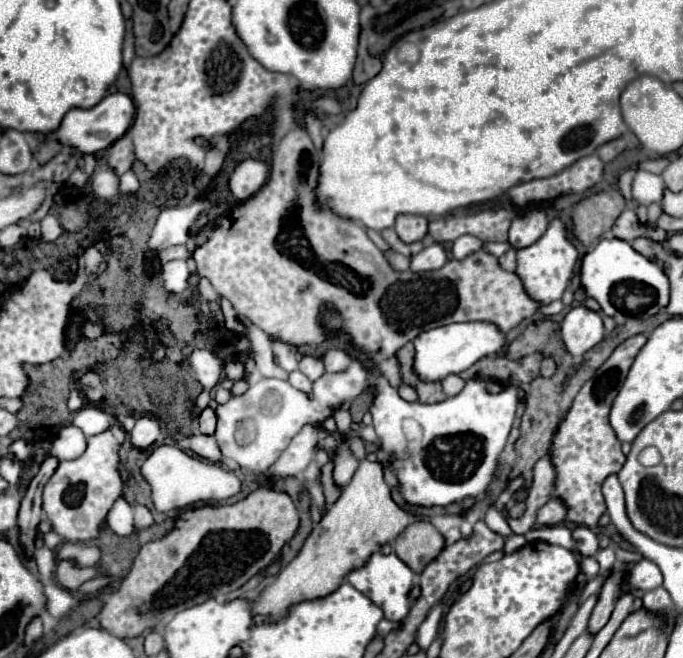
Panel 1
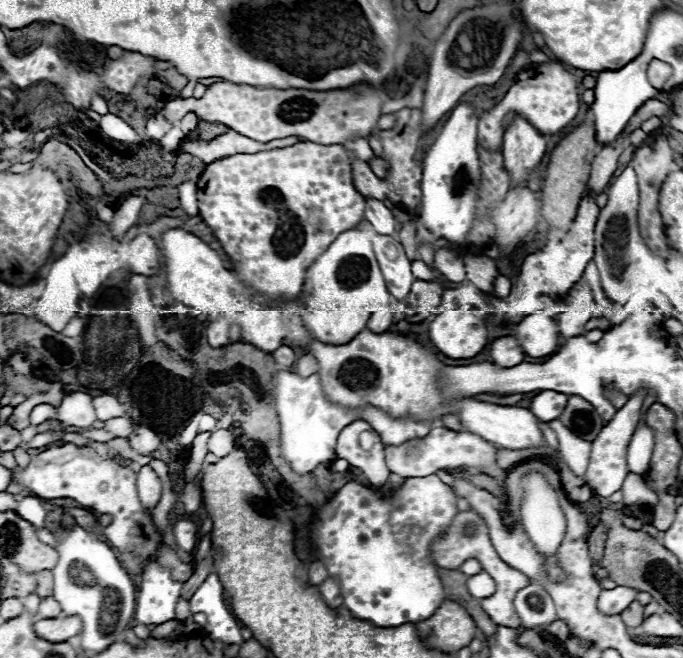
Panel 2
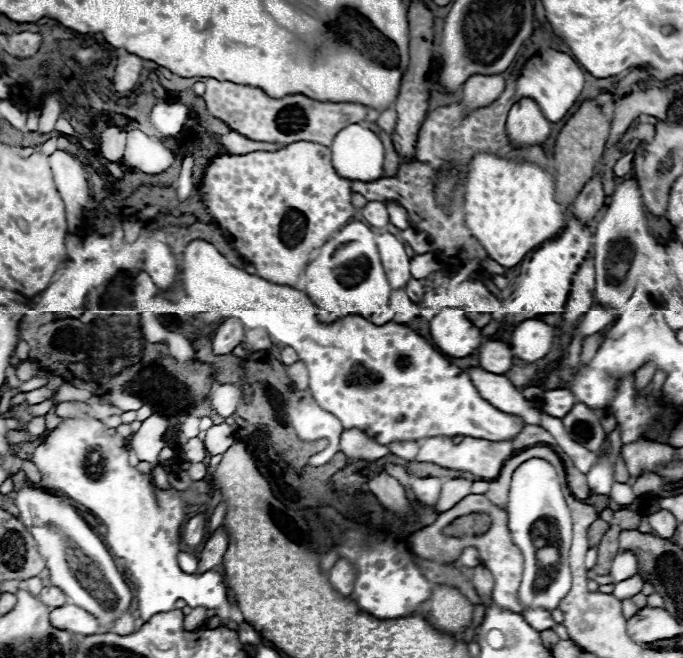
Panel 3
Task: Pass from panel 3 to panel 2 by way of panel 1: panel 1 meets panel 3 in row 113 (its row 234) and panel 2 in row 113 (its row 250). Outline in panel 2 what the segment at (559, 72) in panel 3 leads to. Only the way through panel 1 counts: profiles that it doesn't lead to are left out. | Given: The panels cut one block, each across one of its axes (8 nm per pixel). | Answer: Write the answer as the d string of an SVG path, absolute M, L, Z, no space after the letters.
M556 60L548 64L534 64L510 86L510 90L494 110L514 110L544 136L562 134L564 128L568 128L578 114L578 85L576 78L568 70L564 70L562 64Z

